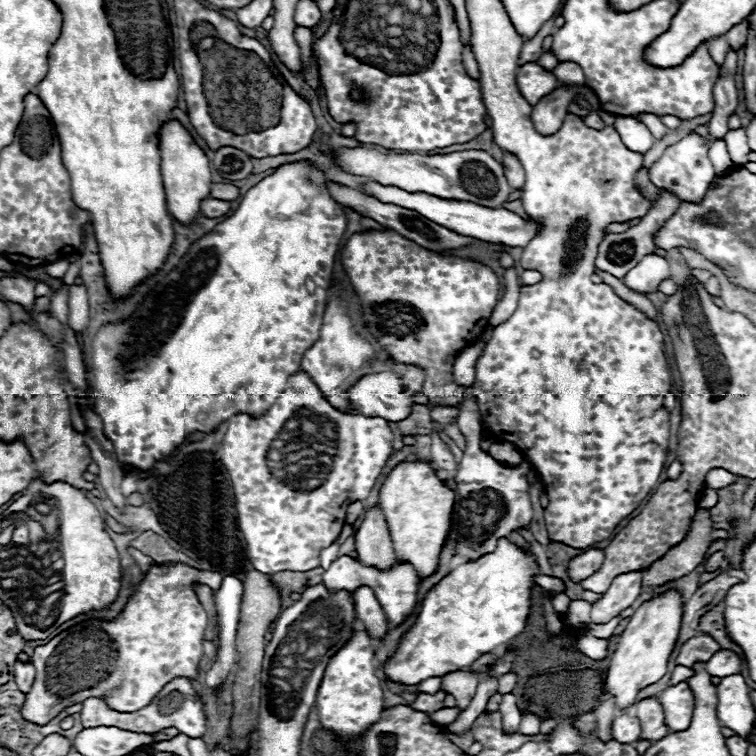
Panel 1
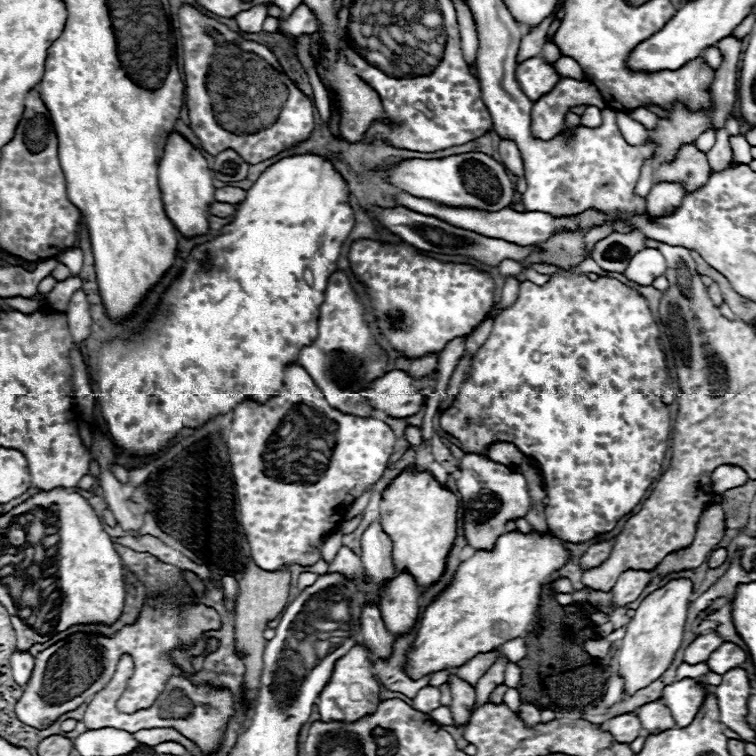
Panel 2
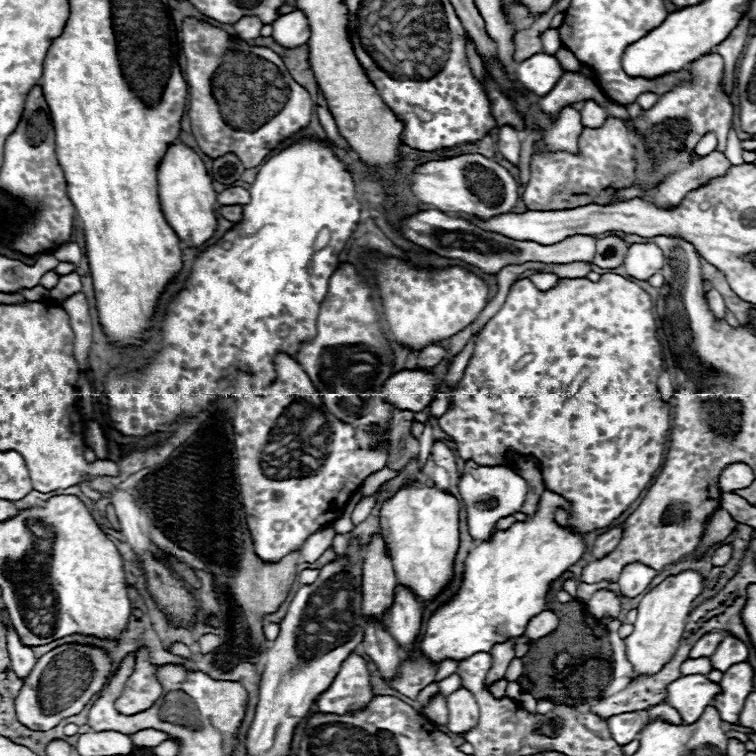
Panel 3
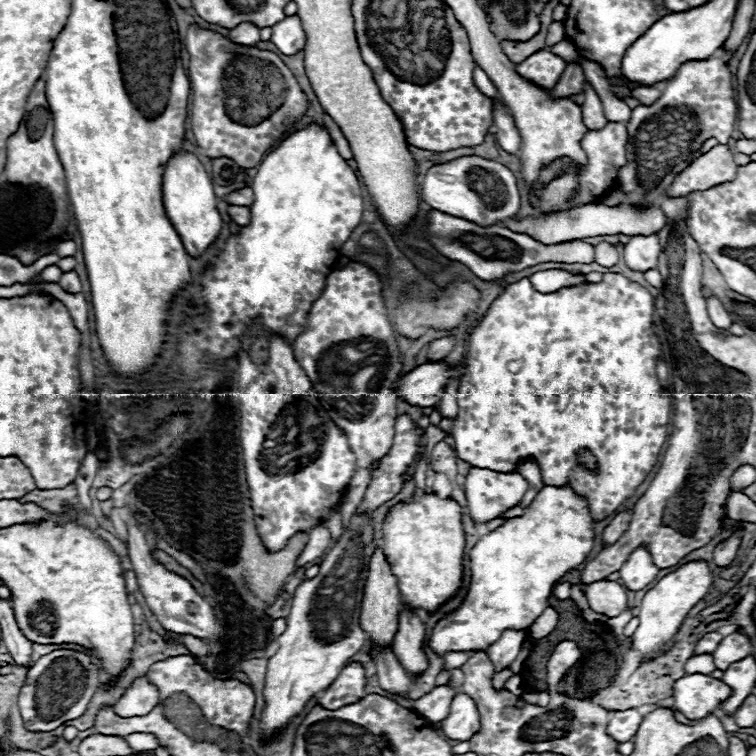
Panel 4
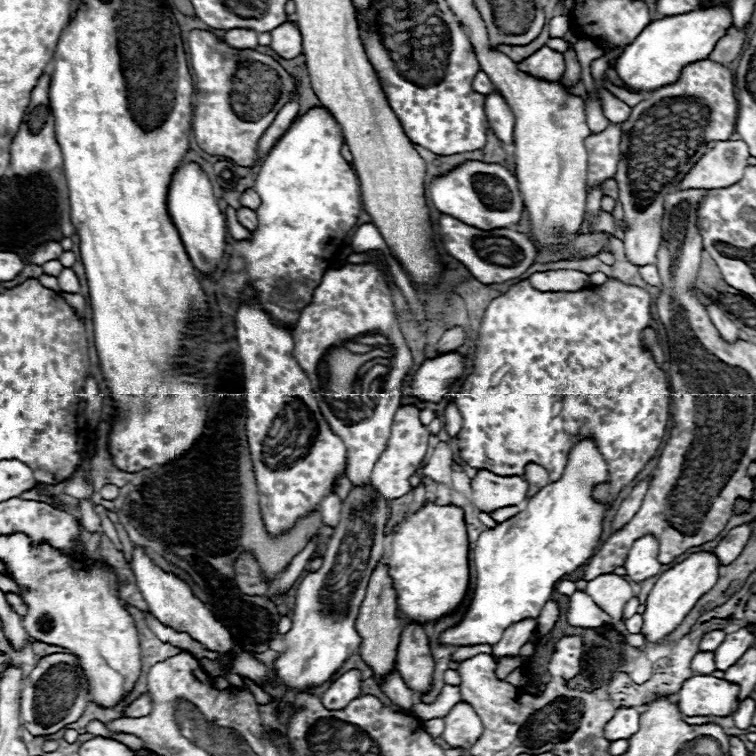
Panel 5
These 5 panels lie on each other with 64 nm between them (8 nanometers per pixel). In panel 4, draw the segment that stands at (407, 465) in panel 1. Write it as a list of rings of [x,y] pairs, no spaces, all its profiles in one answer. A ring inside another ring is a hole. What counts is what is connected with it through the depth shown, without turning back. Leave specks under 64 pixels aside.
[[[424,494],[420,498],[412,498],[404,504],[398,504],[390,514],[386,524],[382,526],[384,532],[384,554],[386,560],[392,566],[392,574],[398,578],[398,590],[402,596],[402,602],[412,610],[426,610],[436,612],[442,604],[446,604],[450,598],[454,598],[462,584],[464,584],[464,548],[466,548],[466,536],[464,536],[464,524],[462,524],[462,508],[454,500],[440,500],[436,494]]]

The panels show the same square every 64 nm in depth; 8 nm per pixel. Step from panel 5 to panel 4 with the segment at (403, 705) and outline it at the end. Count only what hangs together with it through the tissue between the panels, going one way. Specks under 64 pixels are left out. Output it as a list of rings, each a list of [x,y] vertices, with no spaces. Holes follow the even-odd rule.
[[[386,650],[382,656],[374,658],[376,668],[378,668],[378,682],[380,686],[390,692],[390,694],[398,694],[402,698],[408,698],[408,690],[410,690],[410,678],[404,672],[404,668],[400,666],[398,658],[394,656],[392,650]]]

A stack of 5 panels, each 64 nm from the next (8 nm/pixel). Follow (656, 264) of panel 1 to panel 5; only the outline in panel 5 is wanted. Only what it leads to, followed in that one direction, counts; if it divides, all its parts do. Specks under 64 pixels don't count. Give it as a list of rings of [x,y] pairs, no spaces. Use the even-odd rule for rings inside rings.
[[[708,58],[688,64],[678,82],[646,94],[640,104],[632,106],[630,118],[620,124],[622,160],[614,176],[628,224],[624,250],[632,264],[656,264],[656,252],[662,244],[660,222],[664,216],[664,196],[678,188],[680,180],[700,160],[698,152],[708,150],[708,142],[730,138],[736,126],[736,114],[738,100],[732,72]]]

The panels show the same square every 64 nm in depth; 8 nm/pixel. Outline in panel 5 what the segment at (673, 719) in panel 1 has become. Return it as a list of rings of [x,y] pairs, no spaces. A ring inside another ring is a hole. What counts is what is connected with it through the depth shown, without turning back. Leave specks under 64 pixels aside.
[[[696,674],[678,690],[678,708],[684,716],[730,716],[740,706],[740,686],[724,678]]]

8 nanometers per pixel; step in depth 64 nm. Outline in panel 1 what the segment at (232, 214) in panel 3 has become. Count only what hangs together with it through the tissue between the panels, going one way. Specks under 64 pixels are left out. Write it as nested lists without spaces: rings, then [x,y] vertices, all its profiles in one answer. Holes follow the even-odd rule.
[[[208,198],[202,202],[202,216],[218,218],[218,216],[226,216],[228,212],[230,212],[230,202],[216,200],[216,198]]]

